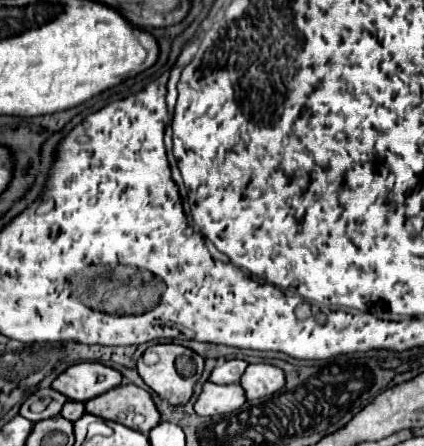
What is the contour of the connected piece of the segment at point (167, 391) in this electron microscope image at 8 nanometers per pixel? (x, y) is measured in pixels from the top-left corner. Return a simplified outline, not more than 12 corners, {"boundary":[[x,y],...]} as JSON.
{"boundary":[[188,347],[147,348],[138,373],[170,405],[188,403],[204,359]]}

